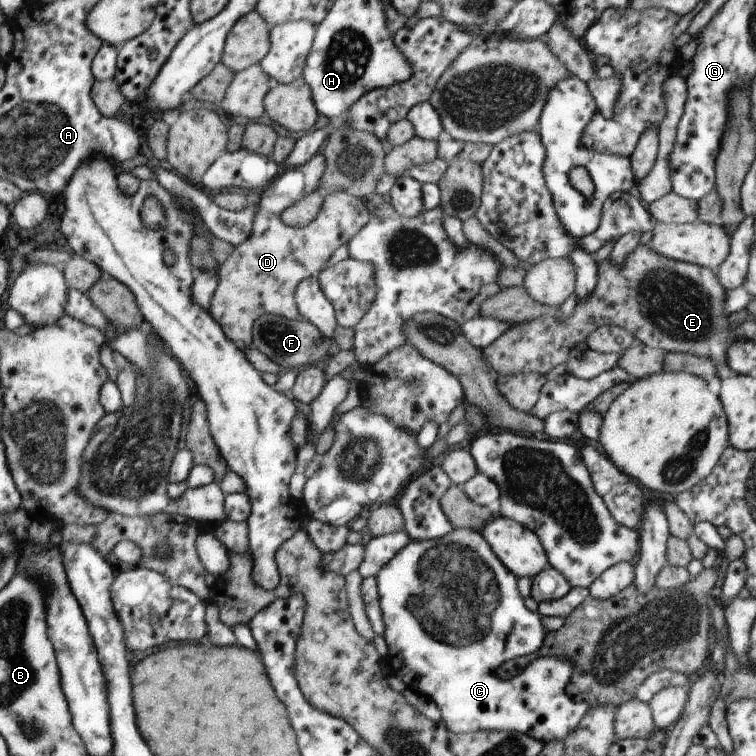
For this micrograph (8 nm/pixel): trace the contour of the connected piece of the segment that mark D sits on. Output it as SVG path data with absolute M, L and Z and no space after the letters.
M321 152L301 166L286 169L284 173L280 173L269 185L267 185L260 194L256 203L257 210L253 216L251 235L245 242L234 247L233 252L225 262L218 266L218 284L214 291L213 298L209 302L209 314L218 322L219 328L226 334L227 340L234 342L238 349L247 350L252 346L253 328L257 320L267 315L279 315L285 319L294 320L300 318L297 310L297 302L294 298L294 292L297 290L298 284L311 274L317 274L327 258L333 254L335 248L348 244L351 238L369 222L369 212L365 210L363 202L353 198L349 193L334 192L323 198L323 204L319 208L319 212L309 224L303 227L291 227L283 224L279 214L289 208L291 204L303 200L309 192L313 192L320 184L323 172L326 169L325 158Z

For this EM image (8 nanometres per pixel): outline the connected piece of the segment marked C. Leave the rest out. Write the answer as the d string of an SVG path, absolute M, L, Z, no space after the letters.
M454 528L441 539L421 540L421 542L411 541L373 578L376 582L383 624L386 625L386 630L383 632L382 637L387 645L387 654L382 662L387 666L389 672L400 674L402 681L406 686L409 686L411 691L421 695L425 700L431 701L437 706L437 709L441 713L441 721L449 733L452 735L467 735L476 731L513 731L519 732L519 734L527 734L527 736L534 738L534 740L545 744L555 740L562 740L578 727L583 714L585 714L589 707L587 703L573 701L564 692L565 684L569 682L569 676L571 676L571 662L567 658L563 658L563 656L538 657L529 662L523 672L514 678L499 680L495 676L495 670L505 660L511 660L511 658L517 658L517 656L525 656L525 654L531 654L531 652L539 650L539 646L543 644L543 628L541 628L539 616L533 614L533 612L529 612L523 606L521 594L518 592L518 584L515 584L515 582L518 582L517 578L495 556L495 553L487 545L481 533L467 528Z

